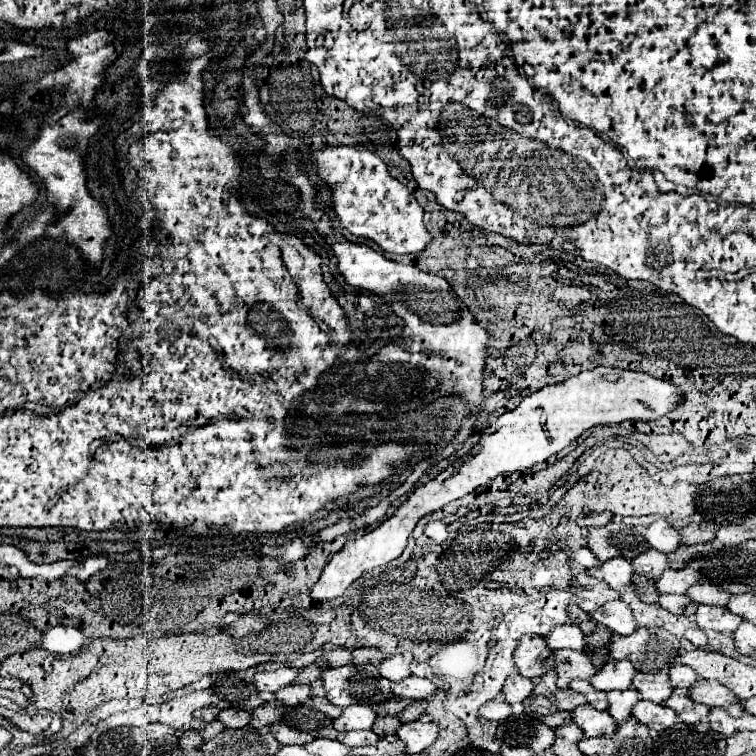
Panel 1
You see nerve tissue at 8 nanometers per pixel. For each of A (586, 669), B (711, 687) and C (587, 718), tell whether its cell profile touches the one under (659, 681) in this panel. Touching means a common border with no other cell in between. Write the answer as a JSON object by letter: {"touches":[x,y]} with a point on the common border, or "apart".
{"A":"apart","B":"apart","C":"apart"}

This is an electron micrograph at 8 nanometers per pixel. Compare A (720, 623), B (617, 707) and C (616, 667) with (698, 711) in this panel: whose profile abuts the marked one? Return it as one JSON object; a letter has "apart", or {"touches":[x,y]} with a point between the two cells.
{"A":"apart","B":"apart","C":"apart"}

